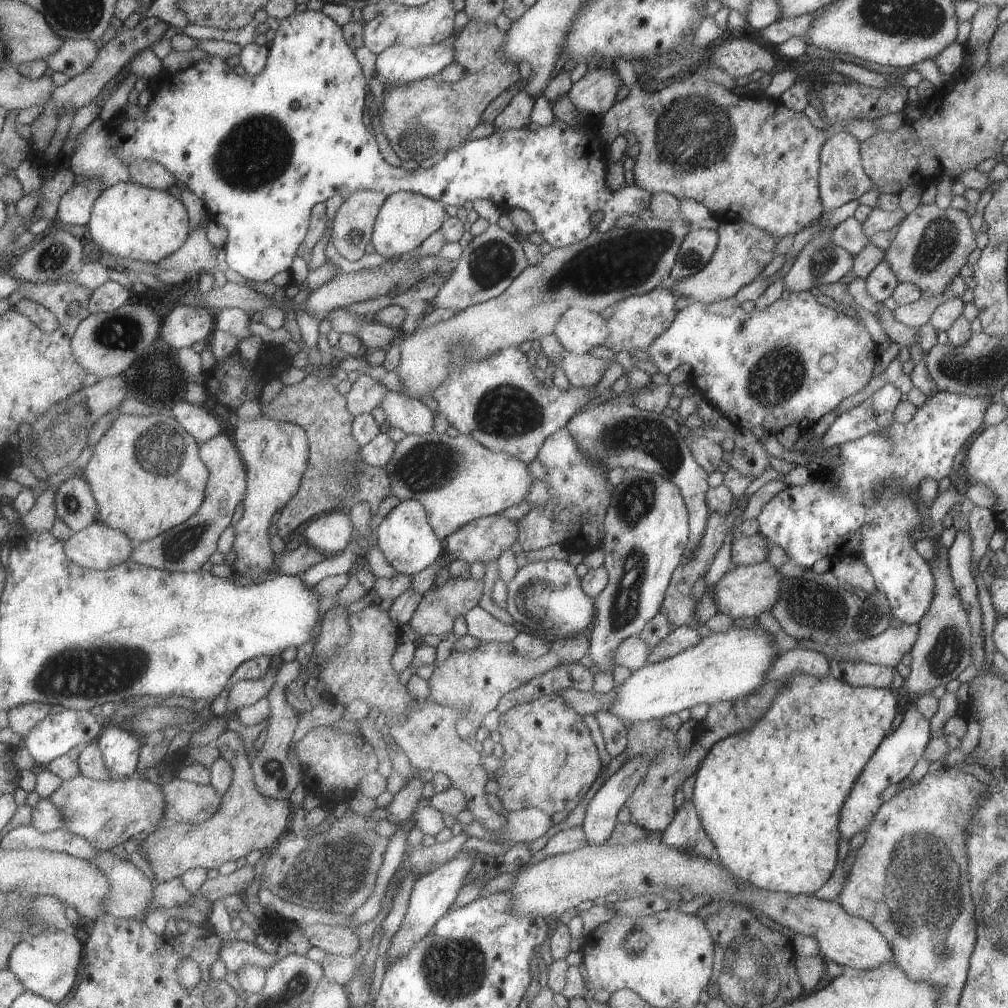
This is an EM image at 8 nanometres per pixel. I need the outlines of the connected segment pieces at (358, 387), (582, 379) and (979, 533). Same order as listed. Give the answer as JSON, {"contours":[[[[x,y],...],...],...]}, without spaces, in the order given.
{"contours":[[[[360,373],[359,379],[352,385],[347,395],[349,409],[356,415],[371,413],[378,406],[383,406],[390,388],[379,382],[377,378],[366,373]]],[[[570,353],[564,359],[564,366],[571,382],[579,387],[588,385],[597,385],[605,370],[608,368],[608,361],[597,358],[596,356],[586,353]]],[[[974,505],[973,509],[966,514],[969,522],[969,530],[972,537],[972,560],[973,566],[974,562],[978,562],[986,554],[986,550],[988,550],[988,546],[990,544],[990,538],[992,538],[992,534],[996,528],[1000,528],[998,526],[995,512],[992,508],[981,507],[979,505]]]]}

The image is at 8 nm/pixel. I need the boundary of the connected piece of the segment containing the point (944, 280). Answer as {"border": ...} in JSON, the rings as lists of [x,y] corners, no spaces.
{"border":[[[934,203],[920,206],[905,216],[905,219],[899,224],[896,236],[888,250],[885,251],[885,261],[890,265],[899,283],[910,283],[918,287],[922,298],[929,299],[931,296],[943,294],[944,288],[959,275],[960,269],[968,262],[968,256],[975,248],[976,236],[966,211],[953,207],[942,209]]]}

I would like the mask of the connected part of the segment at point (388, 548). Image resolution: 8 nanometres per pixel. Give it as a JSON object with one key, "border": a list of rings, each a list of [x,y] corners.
{"border":[[[402,501],[382,522],[377,531],[377,540],[391,564],[402,574],[412,576],[426,570],[444,554],[444,542],[431,523],[431,514],[423,502]]]}

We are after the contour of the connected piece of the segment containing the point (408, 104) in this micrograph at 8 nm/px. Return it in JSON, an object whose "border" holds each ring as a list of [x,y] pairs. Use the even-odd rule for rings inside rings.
{"border":[[[470,20],[462,29],[461,36],[455,43],[455,60],[467,70],[467,75],[463,79],[449,83],[440,76],[436,76],[412,81],[405,85],[396,85],[385,90],[383,94],[384,110],[380,115],[384,134],[402,160],[417,160],[421,163],[428,158],[440,159],[445,156],[450,148],[464,142],[474,132],[474,128],[478,128],[478,125],[483,122],[483,114],[499,96],[522,80],[519,66],[504,52],[506,44],[507,32],[502,30],[496,21]]]}

